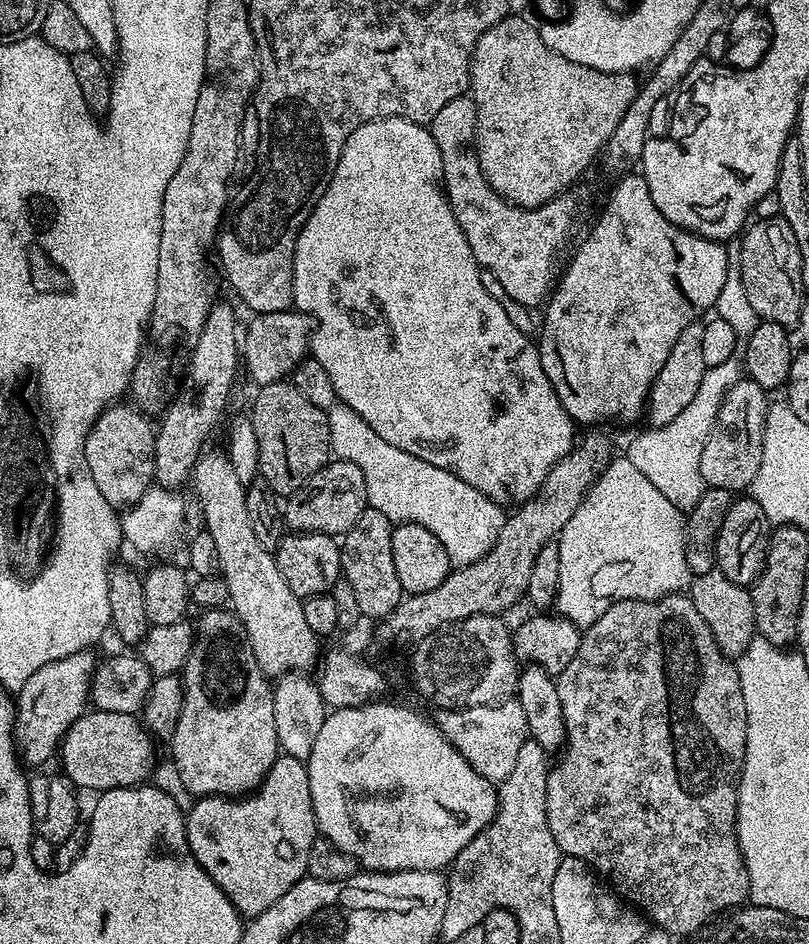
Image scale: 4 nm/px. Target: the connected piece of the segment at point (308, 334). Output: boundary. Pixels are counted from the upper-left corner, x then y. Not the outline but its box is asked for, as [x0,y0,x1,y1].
[239,310,314,386]

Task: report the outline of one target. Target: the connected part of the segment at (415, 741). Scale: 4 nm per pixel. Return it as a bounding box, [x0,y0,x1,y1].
[308,698,498,872]

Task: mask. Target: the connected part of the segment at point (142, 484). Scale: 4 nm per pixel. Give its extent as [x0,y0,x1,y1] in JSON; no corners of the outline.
[84,402,156,510]

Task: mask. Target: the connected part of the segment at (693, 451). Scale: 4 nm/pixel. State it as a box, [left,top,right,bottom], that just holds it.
[626,358,742,510]

